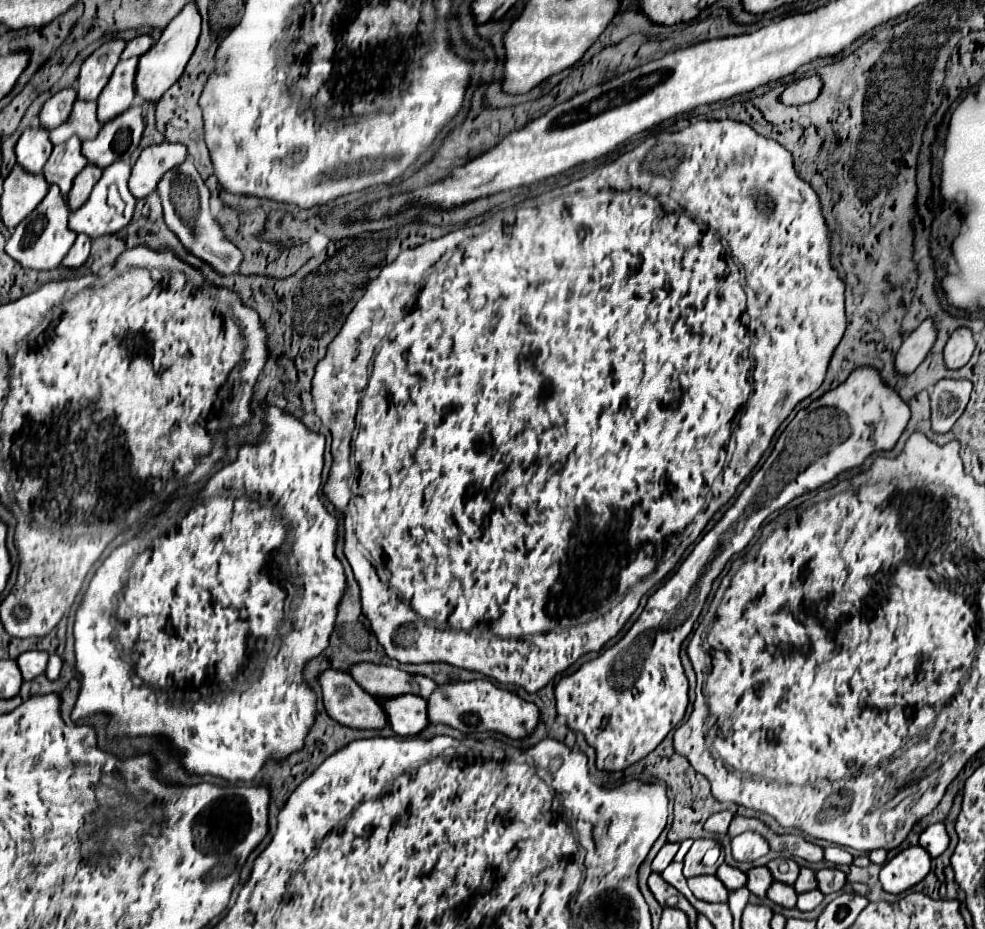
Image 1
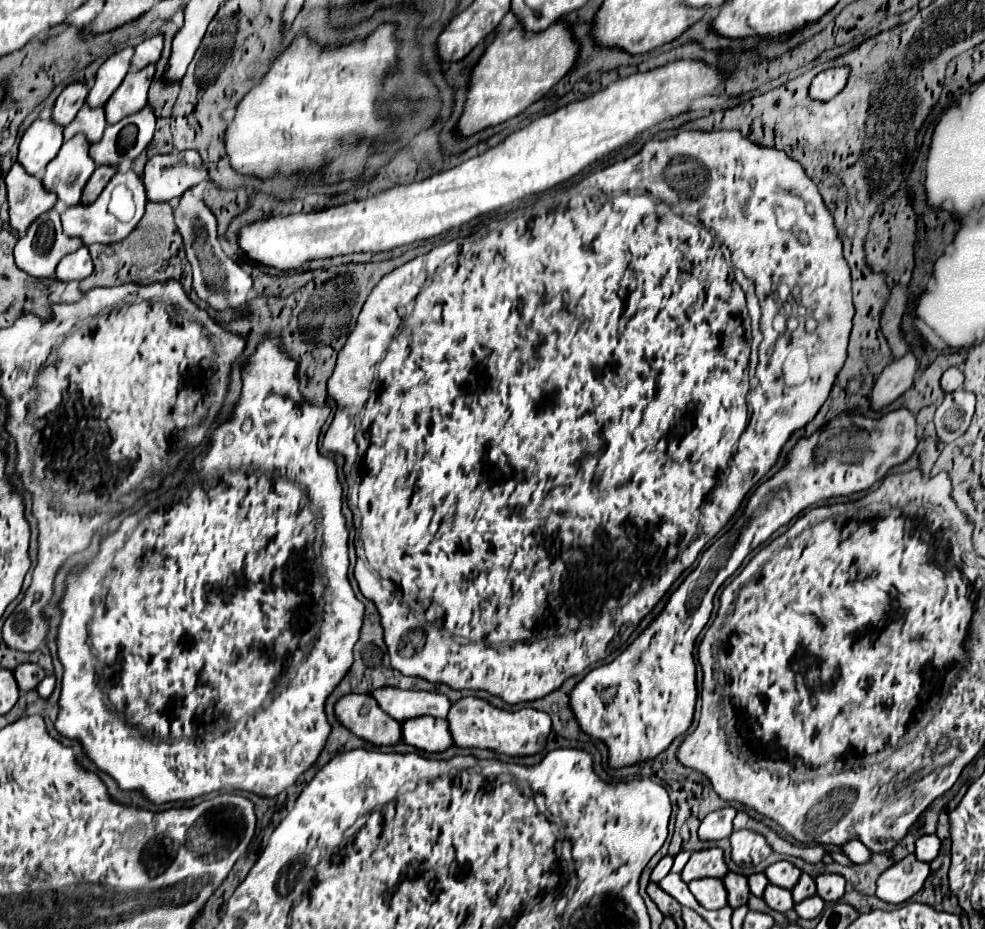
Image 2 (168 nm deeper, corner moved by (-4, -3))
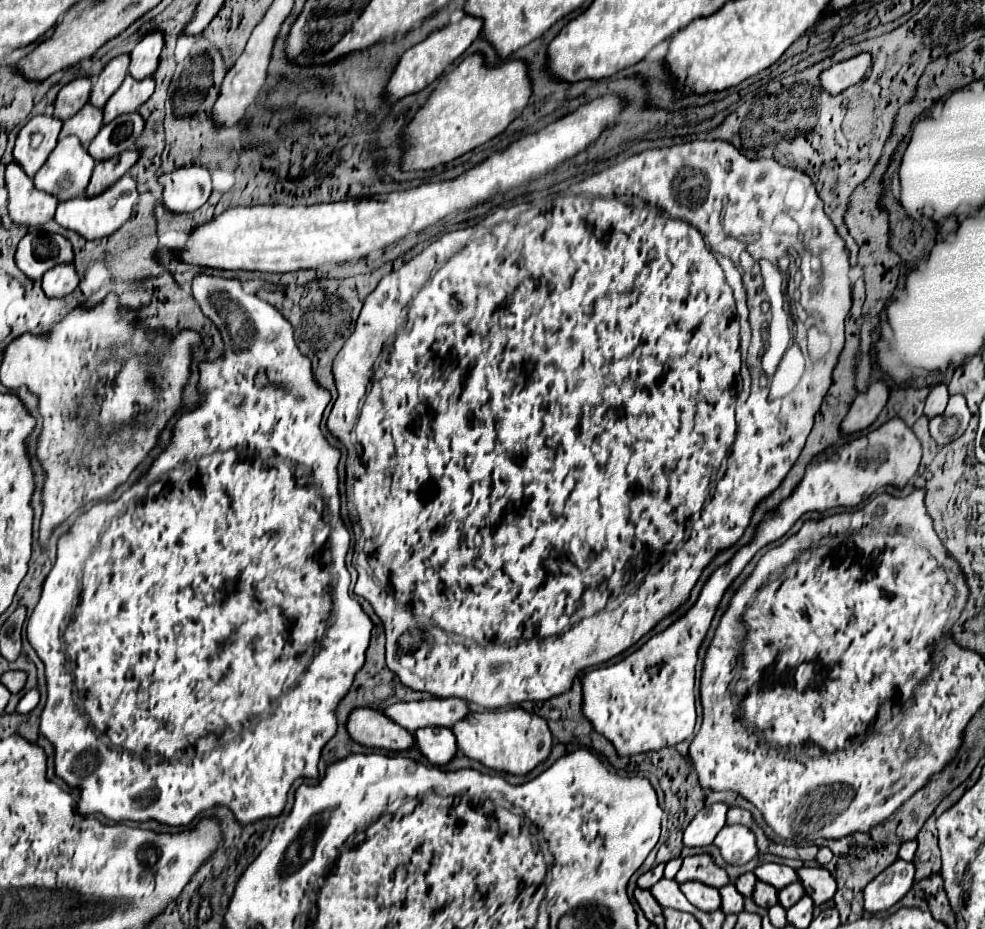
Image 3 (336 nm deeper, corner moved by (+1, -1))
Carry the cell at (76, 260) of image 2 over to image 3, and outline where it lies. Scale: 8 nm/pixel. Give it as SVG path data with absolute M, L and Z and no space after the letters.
M74 264L56 266L54 270L42 276L42 290L48 298L64 298L72 294L76 286L78 286L78 276L74 270Z

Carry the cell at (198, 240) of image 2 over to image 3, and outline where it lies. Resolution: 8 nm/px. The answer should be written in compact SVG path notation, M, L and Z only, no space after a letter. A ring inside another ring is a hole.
M200 274L192 282L192 296L200 304L202 312L220 328L224 340L224 354L214 362L204 360L198 364L200 370L198 406L192 408L190 412L184 412L178 418L178 422L172 428L171 442L134 486L126 490L118 500L98 502L90 510L82 512L72 524L72 528L64 536L60 536L56 562L44 580L42 596L28 620L26 632L28 632L28 642L32 644L38 658L46 666L48 698L40 716L38 732L44 738L48 738L48 742L54 746L54 774L60 780L64 780L68 786L80 790L80 796L76 800L78 814L88 816L98 812L112 822L156 820L166 826L188 826L200 812L210 810L212 806L226 806L234 814L236 822L246 826L262 818L280 816L284 812L286 796L294 780L318 778L320 752L324 744L336 734L336 726L338 726L336 708L342 702L342 698L348 694L356 672L364 666L366 648L370 644L370 634L374 624L362 612L360 604L350 598L349 593L351 578L345 560L346 552L350 548L351 535L340 515L340 494L338 494L340 450L332 448L320 430L322 412L330 402L330 392L316 382L312 374L310 358L306 358L298 350L294 342L292 324L268 302L262 302L260 298L246 294L238 280ZM266 466L270 466L270 470L266 470ZM313 486L318 486L318 490L322 490L326 504ZM326 506L330 506L332 524L330 518L326 516L322 518L322 515L326 514L324 512ZM108 518L113 518L112 522ZM102 526L106 528L102 530ZM86 554L90 556L86 558ZM330 568L334 570L334 590L338 590L338 594L336 592L332 594ZM68 614L72 614L70 620ZM62 626L66 628L62 630ZM64 658L74 662L74 668L70 672L64 668ZM70 676L74 682L72 688L70 688ZM72 690L80 694L80 700L76 704L78 708L72 706ZM82 714L86 720L82 718ZM86 722L92 726L92 730Z

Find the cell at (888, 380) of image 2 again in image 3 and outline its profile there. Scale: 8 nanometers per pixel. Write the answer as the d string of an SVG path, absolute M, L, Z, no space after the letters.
M876 382L866 392L858 394L850 406L850 412L840 424L840 432L844 436L850 436L860 430L866 430L878 418L880 410L888 402L888 394L890 390L884 382Z

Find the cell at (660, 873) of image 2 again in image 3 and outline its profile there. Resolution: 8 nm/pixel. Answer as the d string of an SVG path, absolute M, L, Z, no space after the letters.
M658 864L658 866L654 866L654 868L650 868L646 874L642 874L640 878L638 878L638 888L652 888L660 878L662 878L662 872L664 872L664 864Z

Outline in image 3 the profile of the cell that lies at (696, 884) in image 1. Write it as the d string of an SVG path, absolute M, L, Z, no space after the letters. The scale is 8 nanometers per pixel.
M684 882L680 884L680 890L690 904L704 912L714 912L720 908L720 892L716 888L704 886L700 882Z

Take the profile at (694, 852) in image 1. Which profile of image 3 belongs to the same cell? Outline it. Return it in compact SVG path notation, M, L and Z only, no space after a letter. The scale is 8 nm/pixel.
M708 854L684 858L684 864L682 864L680 872L676 874L676 882L682 884L682 882L690 882L690 880L702 882L702 884L712 886L712 888L722 888L730 882L726 870L716 866Z

